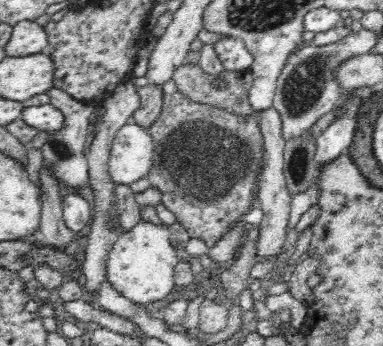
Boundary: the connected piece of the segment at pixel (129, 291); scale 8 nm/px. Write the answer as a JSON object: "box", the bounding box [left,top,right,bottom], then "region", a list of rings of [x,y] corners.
{"box":[106,221,178,304],"region":[[[139,221],[129,232],[123,231],[112,245],[106,261],[106,278],[133,304],[149,303],[170,297],[174,290],[174,270],[178,264],[177,244],[172,240],[169,225],[155,225],[149,221]]]}

